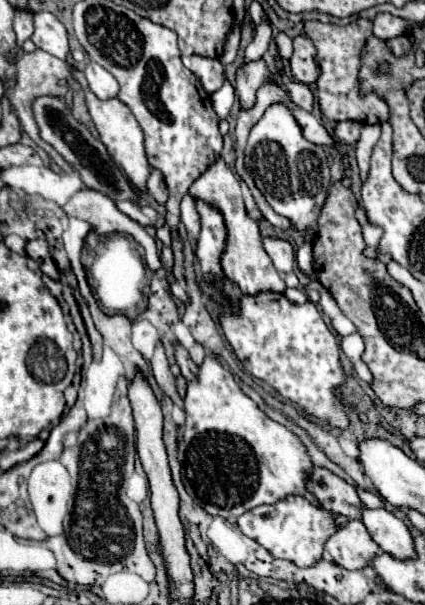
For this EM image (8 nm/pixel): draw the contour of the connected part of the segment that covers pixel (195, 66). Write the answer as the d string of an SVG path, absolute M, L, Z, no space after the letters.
M200 55L182 56L182 63L197 75L203 89L213 93L223 85L223 65L219 59L209 59Z

